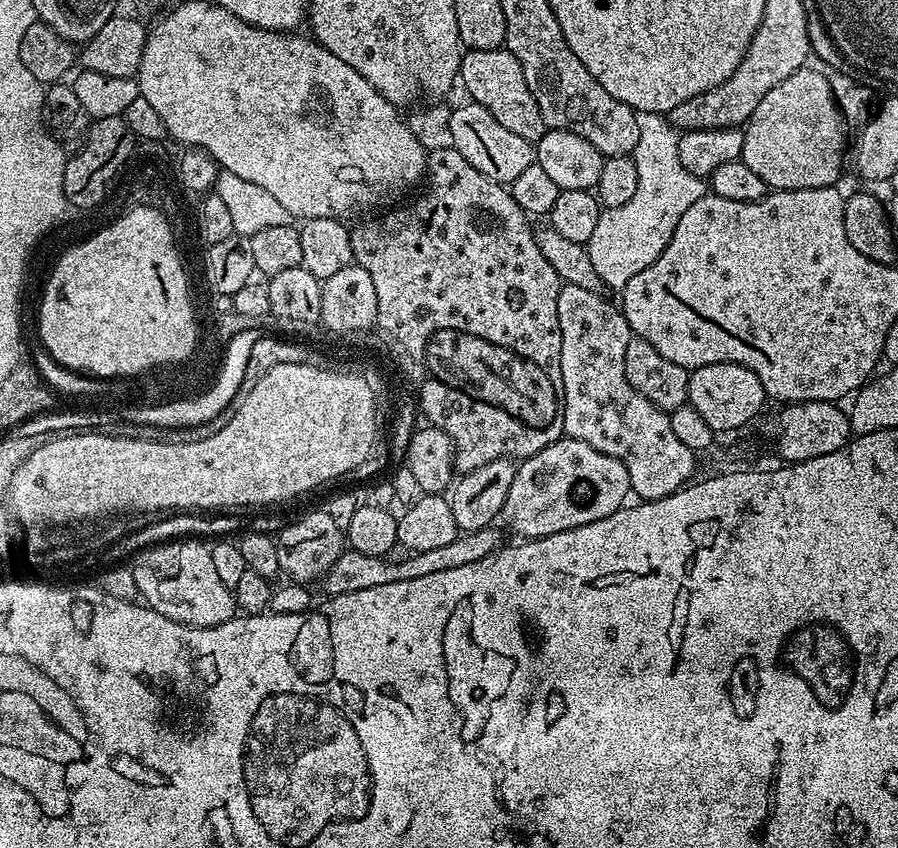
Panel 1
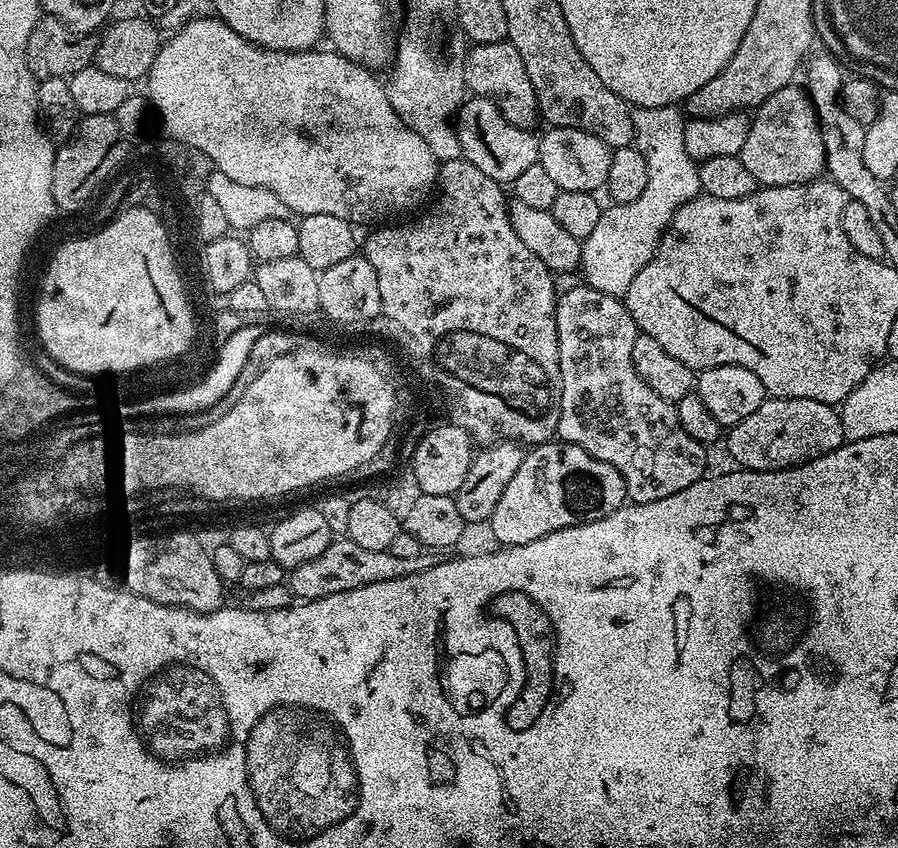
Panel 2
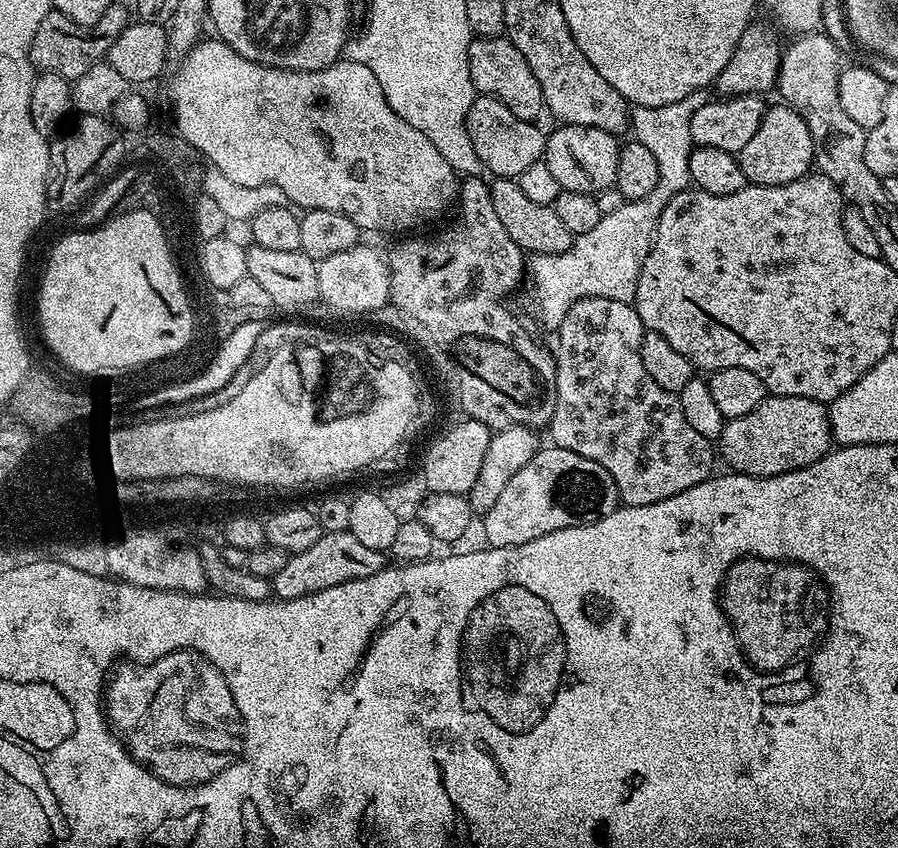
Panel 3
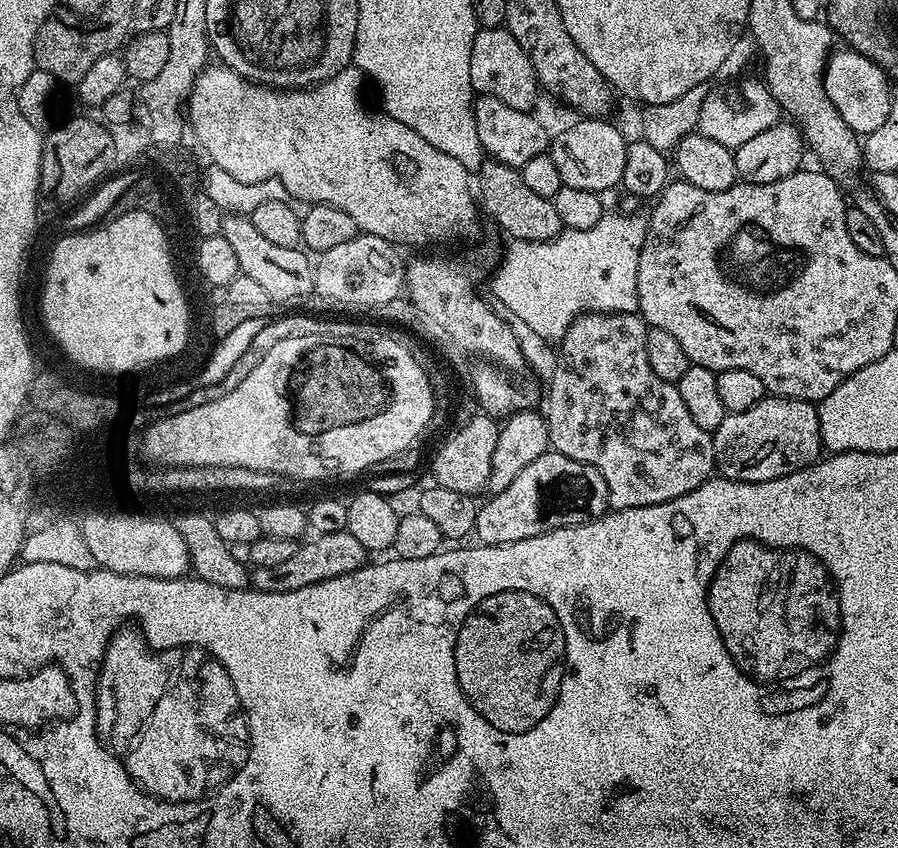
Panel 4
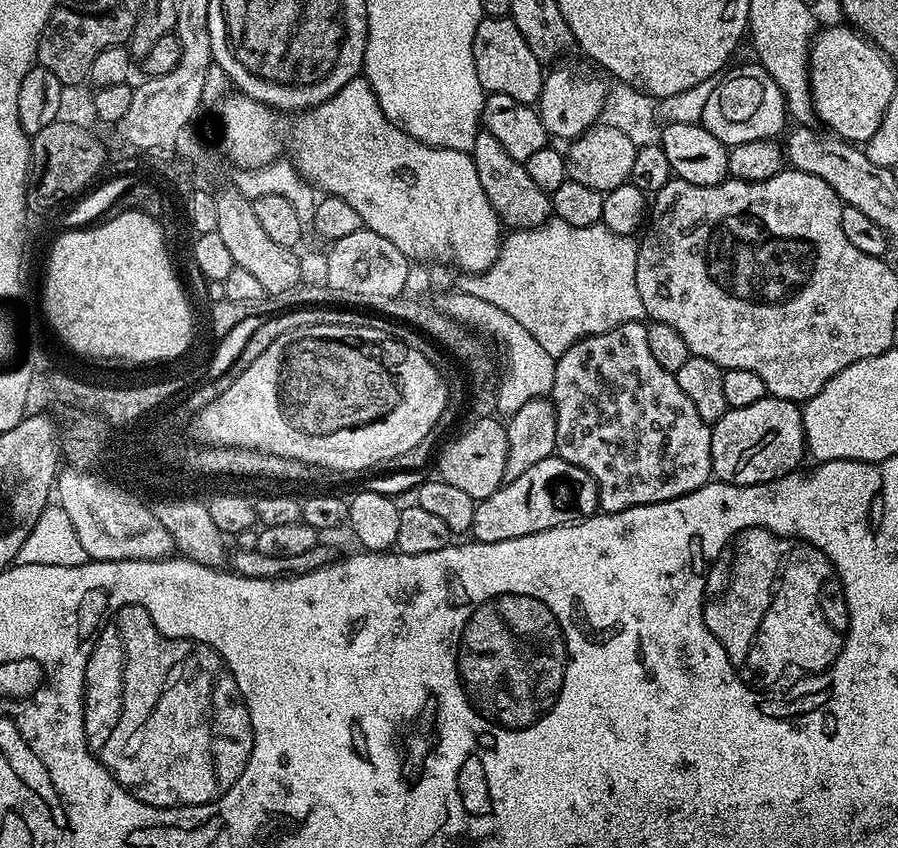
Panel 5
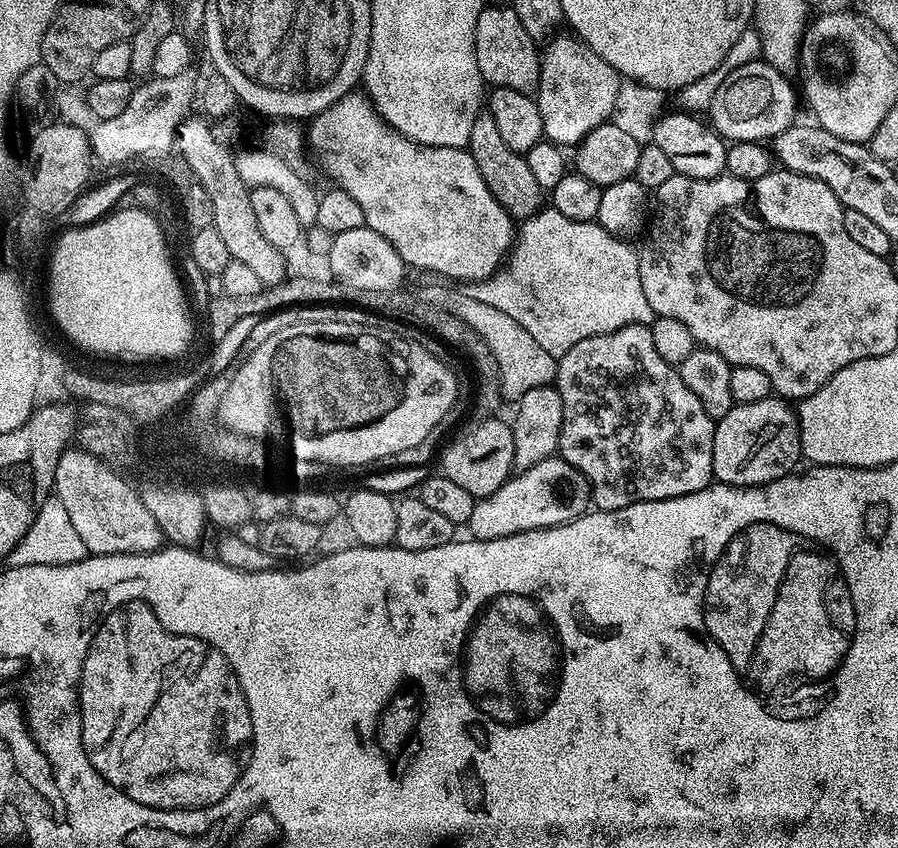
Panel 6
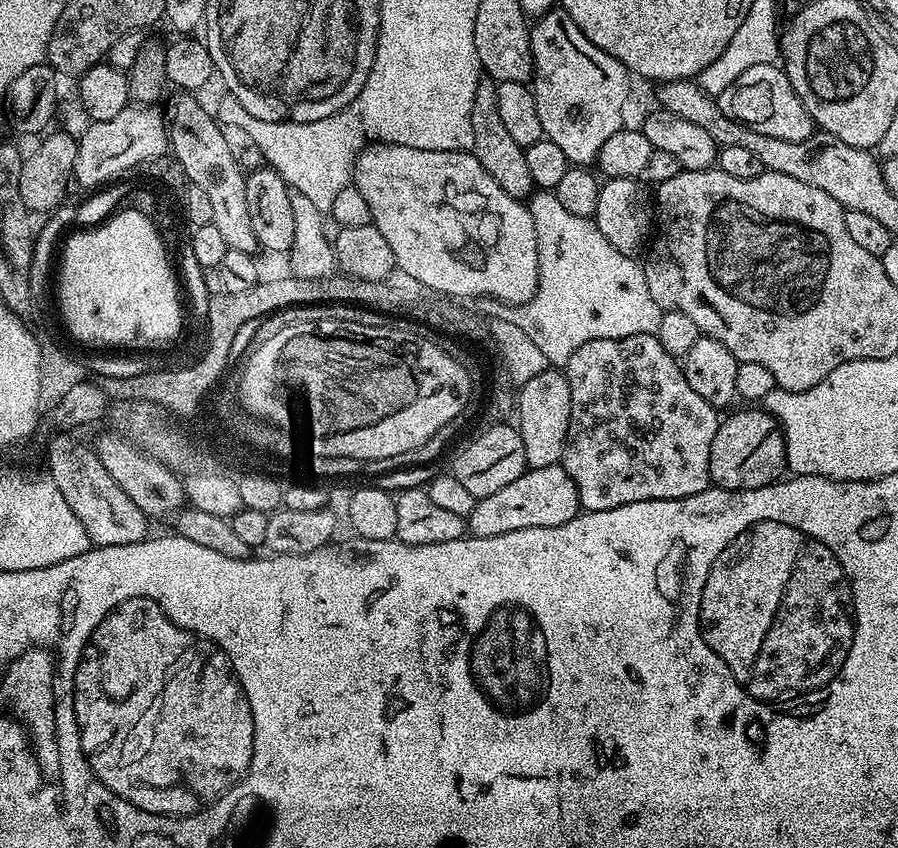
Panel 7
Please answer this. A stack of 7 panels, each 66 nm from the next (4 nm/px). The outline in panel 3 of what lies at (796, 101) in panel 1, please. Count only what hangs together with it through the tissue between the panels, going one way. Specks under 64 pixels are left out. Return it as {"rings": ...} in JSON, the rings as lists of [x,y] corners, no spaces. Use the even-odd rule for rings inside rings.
{"rings":[[[780,102],[777,105],[777,108],[769,107],[765,111],[754,138],[750,138],[750,142],[746,142],[738,154],[742,174],[748,184],[782,186],[809,175],[813,167],[812,139],[810,130],[806,130],[806,122],[787,104]]]}

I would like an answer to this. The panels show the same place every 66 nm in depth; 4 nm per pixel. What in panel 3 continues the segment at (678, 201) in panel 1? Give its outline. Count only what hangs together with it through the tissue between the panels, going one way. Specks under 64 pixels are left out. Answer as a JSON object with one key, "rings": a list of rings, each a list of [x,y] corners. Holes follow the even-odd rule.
{"rings":[[[695,92],[678,102],[670,102],[670,106],[642,106],[633,107],[630,112],[630,132],[650,154],[654,154],[654,162],[658,162],[658,184],[646,198],[641,200],[629,200],[620,202],[613,212],[605,211],[600,217],[598,226],[590,230],[590,234],[582,234],[573,239],[571,246],[557,256],[533,255],[530,260],[530,280],[532,276],[532,300],[536,303],[536,316],[552,330],[559,329],[562,318],[566,318],[566,310],[574,306],[587,296],[598,298],[614,298],[614,302],[626,302],[632,304],[636,299],[636,287],[638,286],[638,274],[648,257],[648,251],[652,248],[652,239],[656,237],[658,218],[670,202],[679,192],[685,191],[692,184],[690,178],[690,154],[693,150],[690,138],[690,118],[694,118],[694,110],[701,108],[706,103],[704,92]]]}

